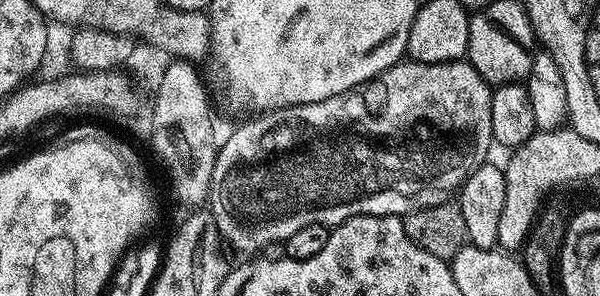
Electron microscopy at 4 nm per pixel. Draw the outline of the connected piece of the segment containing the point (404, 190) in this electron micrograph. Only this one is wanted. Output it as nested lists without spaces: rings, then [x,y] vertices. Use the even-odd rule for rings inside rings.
[[[401,60],[396,66],[390,66],[384,70],[378,78],[371,78],[368,82],[362,82],[359,86],[349,88],[337,96],[329,96],[329,100],[317,100],[313,104],[301,104],[300,106],[286,106],[280,110],[268,110],[258,116],[251,116],[248,122],[243,122],[231,135],[222,139],[219,155],[213,164],[213,180],[211,181],[211,193],[209,195],[209,209],[215,218],[220,235],[228,243],[235,246],[256,246],[262,248],[271,243],[282,243],[297,228],[303,228],[305,224],[321,222],[324,224],[338,224],[339,210],[363,204],[369,198],[377,196],[391,196],[393,216],[406,216],[426,206],[435,206],[438,202],[448,201],[458,191],[470,174],[477,167],[484,165],[484,158],[475,156],[475,148],[469,144],[463,144],[461,140],[455,140],[453,134],[447,134],[435,126],[435,122],[427,114],[487,114],[490,112],[492,87],[487,81],[471,67],[466,60],[454,62],[416,62],[414,60]]]

